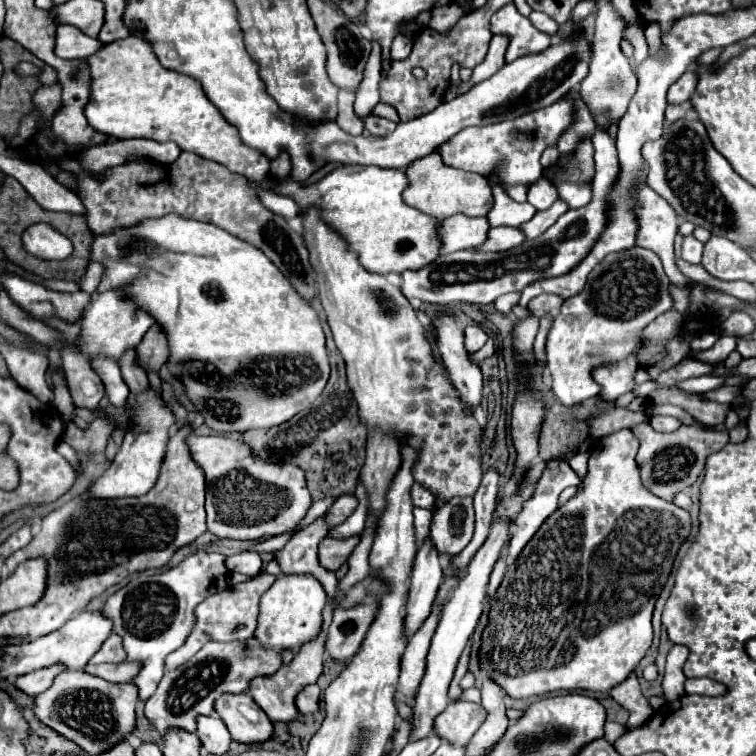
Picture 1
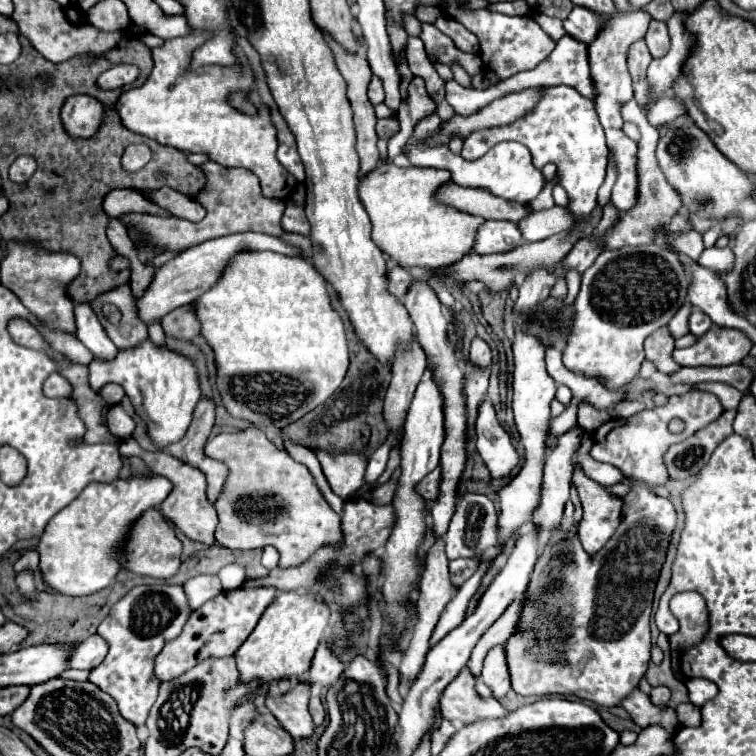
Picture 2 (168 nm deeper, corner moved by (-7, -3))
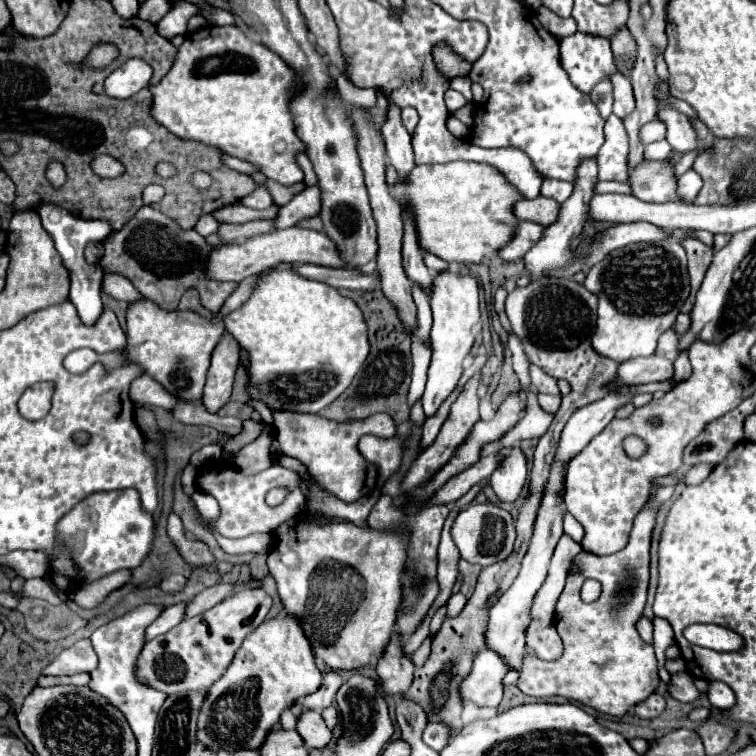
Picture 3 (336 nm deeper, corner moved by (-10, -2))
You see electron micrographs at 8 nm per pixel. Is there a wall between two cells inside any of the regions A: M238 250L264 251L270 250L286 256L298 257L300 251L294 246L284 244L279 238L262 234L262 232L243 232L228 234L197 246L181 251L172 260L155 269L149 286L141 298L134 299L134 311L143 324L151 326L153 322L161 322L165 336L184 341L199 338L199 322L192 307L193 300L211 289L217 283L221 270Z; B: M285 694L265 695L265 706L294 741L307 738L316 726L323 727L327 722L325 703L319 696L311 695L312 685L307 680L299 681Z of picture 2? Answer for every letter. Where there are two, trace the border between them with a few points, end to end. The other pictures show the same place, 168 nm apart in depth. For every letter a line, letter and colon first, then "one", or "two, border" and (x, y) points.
A: two, border (190, 304), (172, 309), (160, 321)
B: two, border (311, 695), (307, 702), (307, 708), (312, 721), (316, 725)

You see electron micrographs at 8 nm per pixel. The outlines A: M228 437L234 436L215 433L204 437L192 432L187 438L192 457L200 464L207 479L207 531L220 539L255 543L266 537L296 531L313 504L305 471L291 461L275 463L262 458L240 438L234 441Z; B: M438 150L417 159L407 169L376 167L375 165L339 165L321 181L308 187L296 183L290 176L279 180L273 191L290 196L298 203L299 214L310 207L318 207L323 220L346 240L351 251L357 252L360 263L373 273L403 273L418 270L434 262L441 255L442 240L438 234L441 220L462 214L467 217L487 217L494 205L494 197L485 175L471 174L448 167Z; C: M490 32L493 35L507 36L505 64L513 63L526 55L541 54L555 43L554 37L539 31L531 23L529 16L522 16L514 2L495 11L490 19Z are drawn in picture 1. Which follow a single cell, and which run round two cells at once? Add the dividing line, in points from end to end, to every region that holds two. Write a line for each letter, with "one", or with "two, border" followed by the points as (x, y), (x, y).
A: one
B: two, border (405, 169), (408, 184), (402, 192), (404, 201), (440, 220)
C: one

